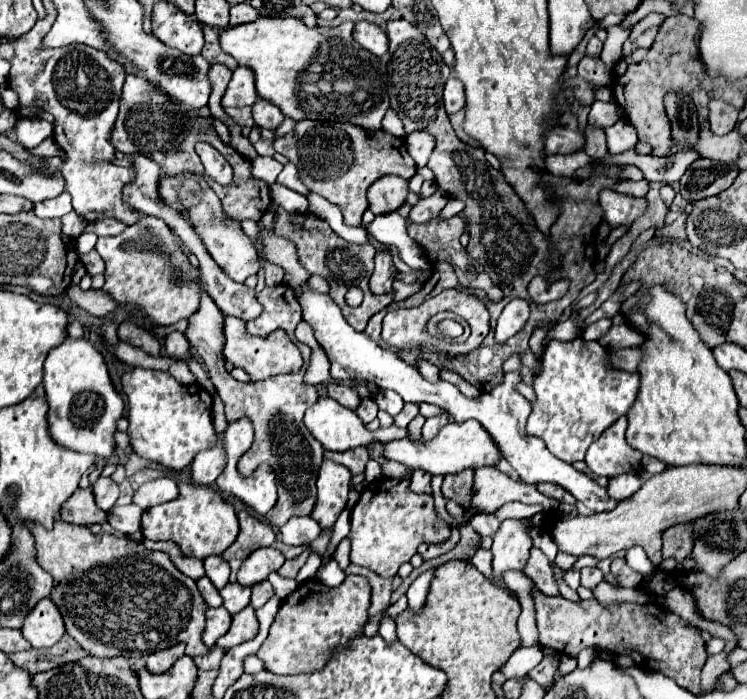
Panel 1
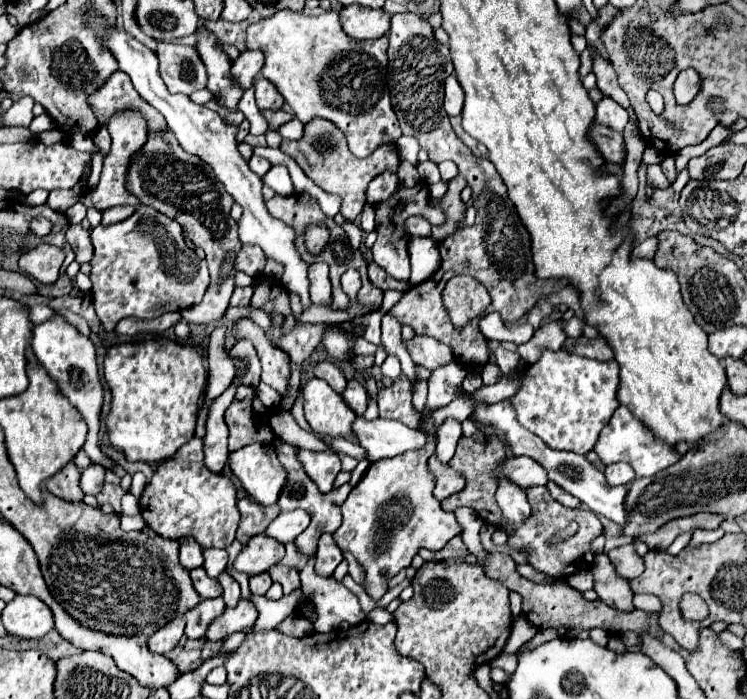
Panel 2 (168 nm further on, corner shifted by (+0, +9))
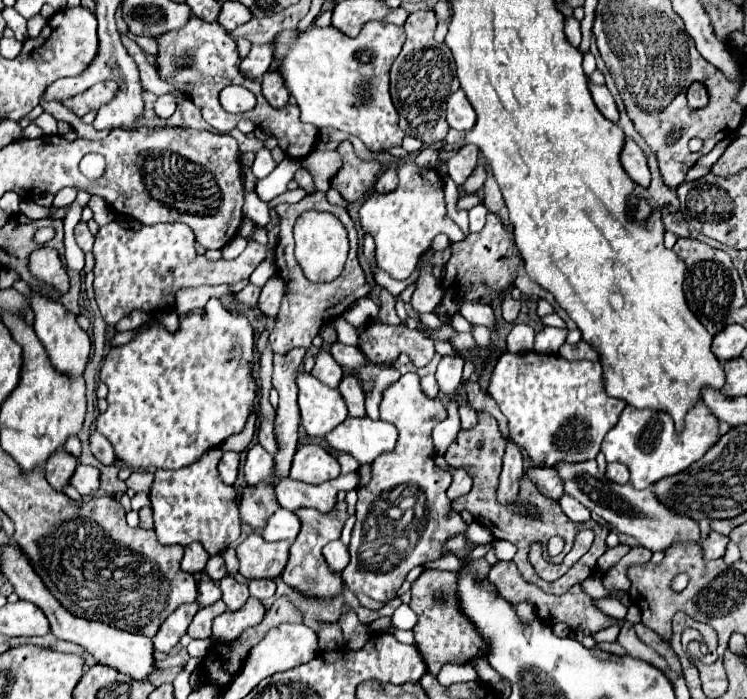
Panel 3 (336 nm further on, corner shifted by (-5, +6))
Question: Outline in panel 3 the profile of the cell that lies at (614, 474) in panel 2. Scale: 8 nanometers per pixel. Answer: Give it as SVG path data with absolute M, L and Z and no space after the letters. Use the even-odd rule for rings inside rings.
M607 464L607 478L617 482L617 484L627 484L629 482L629 470L623 464Z

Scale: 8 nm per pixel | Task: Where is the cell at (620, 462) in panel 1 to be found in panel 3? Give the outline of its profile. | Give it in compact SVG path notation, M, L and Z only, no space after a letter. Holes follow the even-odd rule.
M703 402L695 404L695 408L687 414L685 424L687 424L685 432L677 434L669 414L625 406L617 426L611 428L603 438L601 452L605 454L607 462L625 464L631 472L631 484L637 490L643 490L665 476L673 476L685 470L687 466L697 462L719 440L717 418L711 414L711 410Z

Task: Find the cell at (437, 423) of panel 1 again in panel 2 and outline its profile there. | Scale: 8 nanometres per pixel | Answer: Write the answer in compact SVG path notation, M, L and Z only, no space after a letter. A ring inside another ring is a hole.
M456 359L434 369L428 379L428 407L438 409L454 401L466 373L466 367L462 367L462 363Z

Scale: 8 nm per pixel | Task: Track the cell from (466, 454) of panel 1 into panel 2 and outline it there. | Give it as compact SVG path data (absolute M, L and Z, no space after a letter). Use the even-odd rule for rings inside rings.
M356 417L352 423L352 431L366 451L368 461L390 459L410 449L418 449L426 443L426 435L422 431L414 431L400 421L390 419L374 419L368 421L364 417Z

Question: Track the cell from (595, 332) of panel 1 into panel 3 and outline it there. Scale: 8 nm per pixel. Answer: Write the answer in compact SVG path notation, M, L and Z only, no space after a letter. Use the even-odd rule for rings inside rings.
M543 328L535 336L535 352L539 354L557 354L557 350L567 340L567 328Z

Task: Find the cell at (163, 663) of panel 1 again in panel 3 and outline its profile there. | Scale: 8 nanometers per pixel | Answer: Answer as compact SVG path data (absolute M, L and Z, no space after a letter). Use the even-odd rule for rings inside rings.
M183 604L175 610L175 614L171 614L159 628L159 632L153 638L155 650L159 652L169 652L171 648L175 648L179 644L179 640L185 636L189 622L193 620L195 612L199 610L199 604Z

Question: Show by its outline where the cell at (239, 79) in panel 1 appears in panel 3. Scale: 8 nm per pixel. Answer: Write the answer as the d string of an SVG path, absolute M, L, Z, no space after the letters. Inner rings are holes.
M271 44L251 46L251 52L249 52L249 56L241 62L239 70L241 70L241 74L243 74L245 78L257 80L257 78L261 78L261 76L267 72L267 68L269 68L271 62L273 62L273 48L271 48Z

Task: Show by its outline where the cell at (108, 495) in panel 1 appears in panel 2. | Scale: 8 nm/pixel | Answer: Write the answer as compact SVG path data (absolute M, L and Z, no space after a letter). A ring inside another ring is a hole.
M90 465L80 471L80 487L86 495L98 495L104 485L104 473L106 469L102 465Z

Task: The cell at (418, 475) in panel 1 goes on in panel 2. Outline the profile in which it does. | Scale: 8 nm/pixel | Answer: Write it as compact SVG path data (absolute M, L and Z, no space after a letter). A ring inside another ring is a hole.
M436 455L430 457L430 469L434 471L434 477L436 477L434 497L438 501L442 501L442 499L446 499L446 497L450 497L450 495L454 495L454 493L458 493L458 491L464 489L464 483L466 483L464 475L458 473L458 471L454 471L446 463L440 463L436 459Z

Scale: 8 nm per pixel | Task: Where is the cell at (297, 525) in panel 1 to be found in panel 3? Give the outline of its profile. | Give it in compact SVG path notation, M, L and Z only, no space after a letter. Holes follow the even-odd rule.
M279 508L267 522L267 526L263 528L263 538L267 538L269 542L277 542L277 540L289 540L295 542L297 534L299 534L299 518L293 512L287 512L283 508Z

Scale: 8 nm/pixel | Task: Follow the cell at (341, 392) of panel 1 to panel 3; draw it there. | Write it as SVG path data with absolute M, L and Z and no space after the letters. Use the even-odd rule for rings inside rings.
M321 350L321 352L317 354L317 362L315 362L311 374L313 374L317 380L321 380L323 384L327 384L329 388L337 388L339 382L343 380L343 370L341 370L341 366L339 366L339 364L331 358L331 354L325 352L325 350Z

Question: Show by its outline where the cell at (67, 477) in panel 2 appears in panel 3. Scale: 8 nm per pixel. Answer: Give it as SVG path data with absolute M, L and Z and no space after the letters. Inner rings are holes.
M59 450L49 458L45 466L45 474L47 474L45 478L57 492L63 492L65 486L71 484L71 474L75 472L75 468L77 468L77 458L65 450Z

